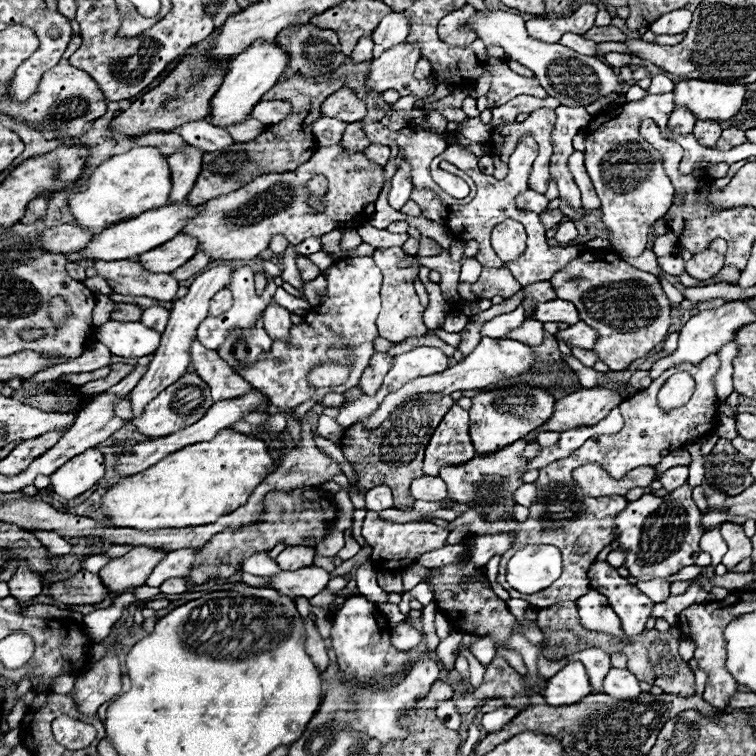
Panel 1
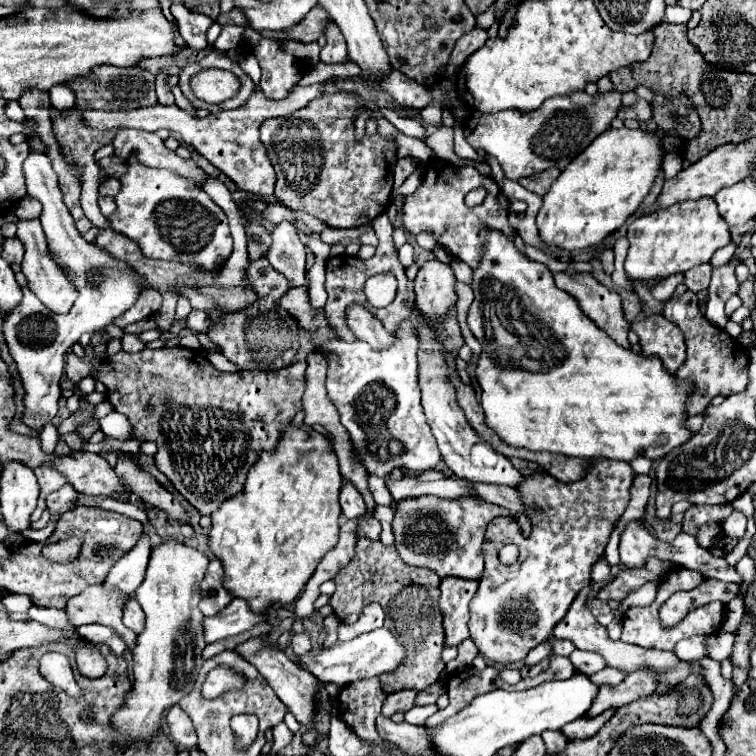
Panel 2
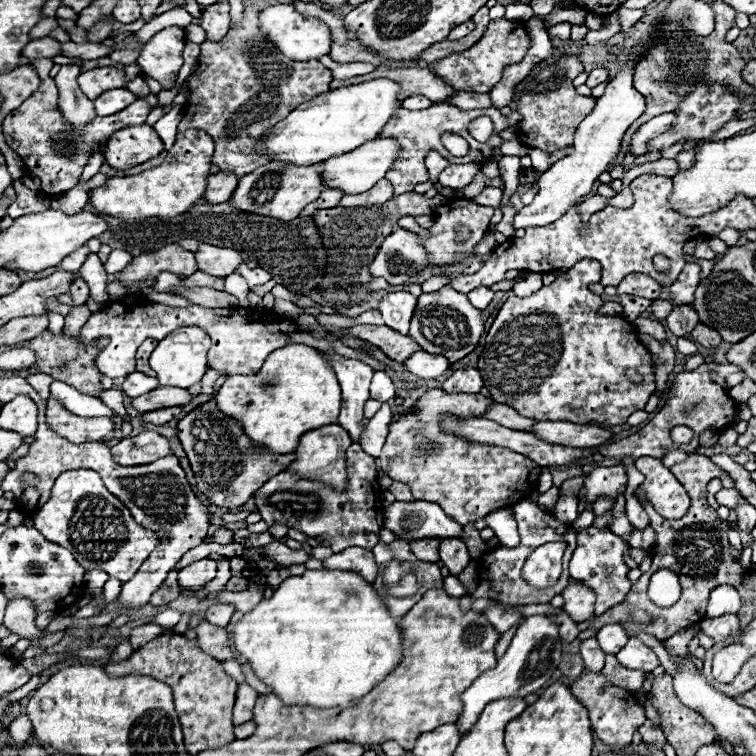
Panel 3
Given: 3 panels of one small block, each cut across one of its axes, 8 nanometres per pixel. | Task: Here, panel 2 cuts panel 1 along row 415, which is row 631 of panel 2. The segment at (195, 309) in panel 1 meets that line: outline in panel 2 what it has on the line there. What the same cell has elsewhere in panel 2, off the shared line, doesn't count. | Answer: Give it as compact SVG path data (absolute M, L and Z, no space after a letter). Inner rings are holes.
M130 598L124 606L124 626L134 632L140 632L140 628L144 628L144 610L134 598Z

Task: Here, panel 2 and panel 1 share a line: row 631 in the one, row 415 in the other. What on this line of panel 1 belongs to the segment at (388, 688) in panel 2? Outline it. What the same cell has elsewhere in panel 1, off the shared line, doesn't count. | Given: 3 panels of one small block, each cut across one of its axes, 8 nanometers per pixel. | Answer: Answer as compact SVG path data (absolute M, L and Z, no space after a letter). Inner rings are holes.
M418 394L408 400L404 400L392 414L386 418L382 428L366 430L362 424L352 424L346 428L340 446L346 456L346 460L352 464L352 470L356 474L356 484L360 486L360 492L366 494L372 486L378 486L384 482L392 488L396 508L408 510L414 502L410 496L410 482L412 478L418 478L422 472L422 460L424 450L434 434L434 428L440 424L444 414L454 406L454 400L446 394Z

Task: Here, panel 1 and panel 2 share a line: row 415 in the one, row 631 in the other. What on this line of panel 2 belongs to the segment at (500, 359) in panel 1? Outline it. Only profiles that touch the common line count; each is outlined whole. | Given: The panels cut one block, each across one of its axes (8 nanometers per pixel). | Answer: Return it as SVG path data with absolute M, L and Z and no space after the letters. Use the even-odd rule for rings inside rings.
M378 628L374 632L362 634L350 642L336 642L332 648L320 648L318 652L308 652L300 656L300 662L322 682L336 682L338 686L350 684L360 678L374 678L384 672L392 672L406 658L406 648L400 644L390 630Z

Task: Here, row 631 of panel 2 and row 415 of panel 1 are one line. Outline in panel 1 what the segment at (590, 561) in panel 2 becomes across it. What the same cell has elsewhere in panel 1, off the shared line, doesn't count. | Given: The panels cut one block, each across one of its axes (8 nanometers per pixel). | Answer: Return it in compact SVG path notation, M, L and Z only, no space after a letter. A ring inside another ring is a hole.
M514 384L490 392L480 392L472 398L470 406L470 438L478 454L490 454L492 450L504 448L520 440L530 430L542 426L554 414L556 398L550 390L532 384Z

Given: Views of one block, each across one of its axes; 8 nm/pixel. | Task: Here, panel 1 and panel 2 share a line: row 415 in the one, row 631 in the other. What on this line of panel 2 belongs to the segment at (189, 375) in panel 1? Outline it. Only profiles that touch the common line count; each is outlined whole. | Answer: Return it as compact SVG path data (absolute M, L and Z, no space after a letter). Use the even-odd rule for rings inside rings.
M168 538L160 546L152 548L146 578L136 588L134 598L140 602L142 610L146 612L146 626L144 632L138 634L136 650L134 650L134 688L126 698L126 704L112 716L112 724L122 734L130 736L132 740L148 740L156 730L162 726L162 712L168 710L172 704L178 704L196 682L198 670L202 668L202 650L206 646L204 640L204 614L200 612L200 580L204 580L204 572L208 570L208 556L190 548L176 538Z

